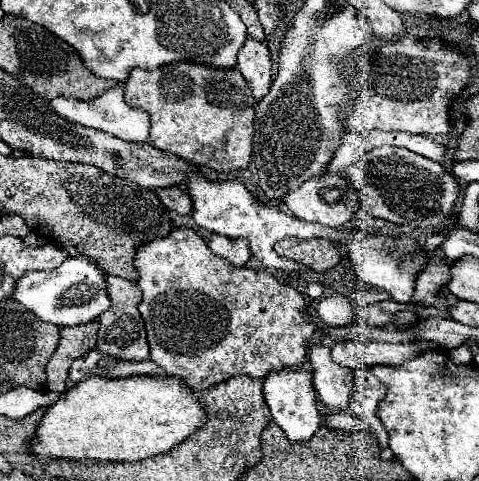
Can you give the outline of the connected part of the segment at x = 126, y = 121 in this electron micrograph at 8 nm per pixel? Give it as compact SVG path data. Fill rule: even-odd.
M122 87L111 88L100 96L96 96L94 100L90 102L78 102L74 98L56 98L50 102L52 110L70 120L70 122L76 122L76 124L82 124L82 126L90 126L90 128L96 128L96 130L102 130L102 132L108 132L108 134L114 134L122 140L128 140L128 142L142 142L142 144L148 144L150 140L150 118L146 112L138 110L138 108L131 108L125 103L124 91Z

